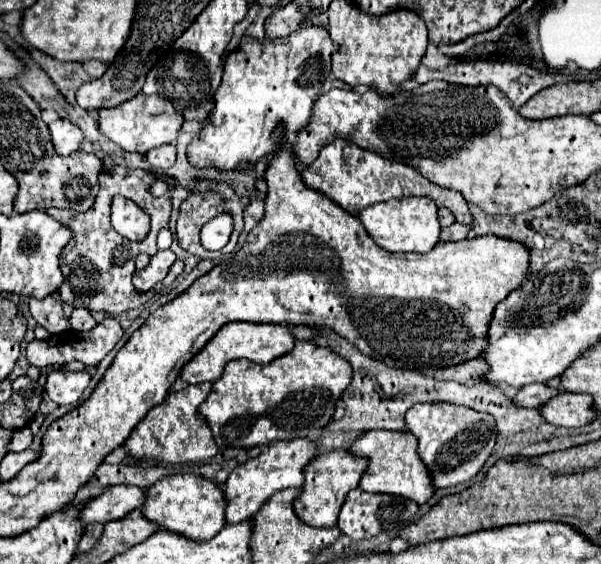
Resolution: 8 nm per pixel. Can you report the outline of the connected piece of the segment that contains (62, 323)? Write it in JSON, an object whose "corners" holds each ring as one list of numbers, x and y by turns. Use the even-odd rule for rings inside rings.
{"corners":[[56,297,30,299,30,313,48,333,62,333,70,329,70,323,62,315,62,301]]}

